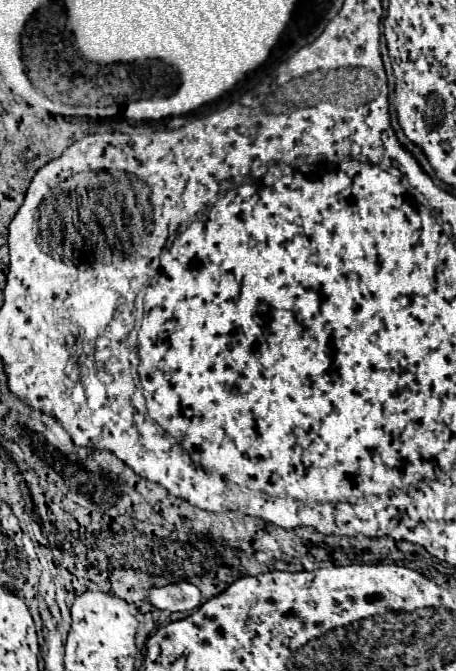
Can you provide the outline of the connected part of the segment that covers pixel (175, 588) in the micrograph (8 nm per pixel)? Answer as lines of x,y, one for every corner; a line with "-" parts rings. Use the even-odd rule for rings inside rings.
177,582
165,588
153,588
151,600
161,610
185,612
185,610
195,610
199,606
201,592
191,582

